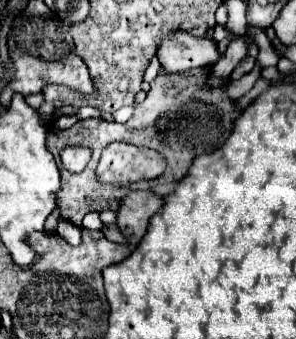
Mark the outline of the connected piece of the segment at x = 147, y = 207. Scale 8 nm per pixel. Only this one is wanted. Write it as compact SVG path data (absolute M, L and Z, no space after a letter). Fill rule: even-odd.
M130 191L120 199L116 225L130 245L138 245L148 229L150 217L162 207L162 199L148 191Z

